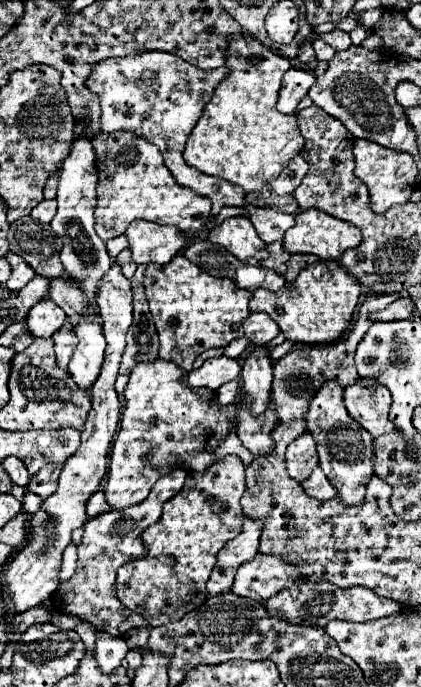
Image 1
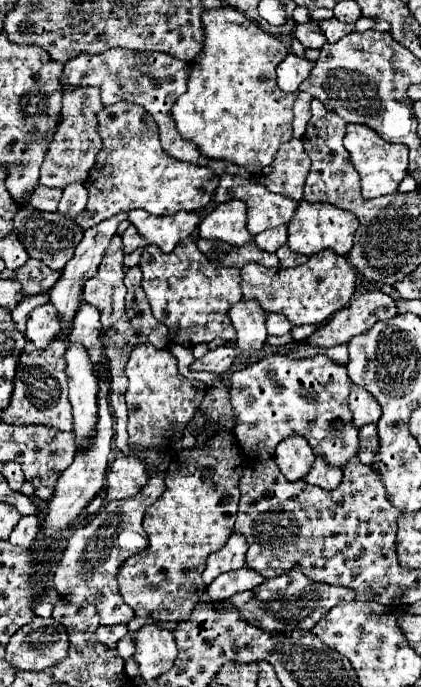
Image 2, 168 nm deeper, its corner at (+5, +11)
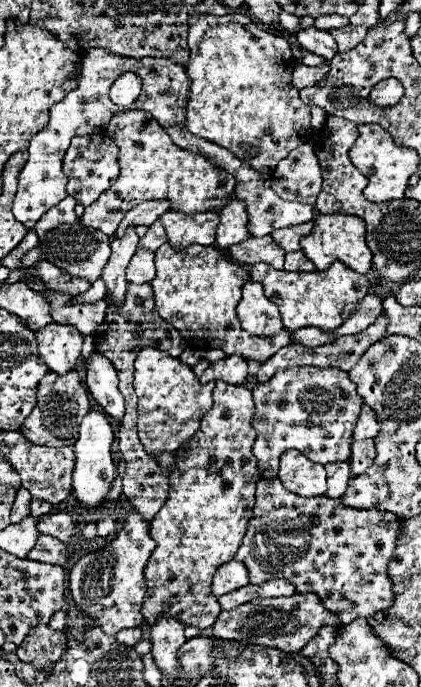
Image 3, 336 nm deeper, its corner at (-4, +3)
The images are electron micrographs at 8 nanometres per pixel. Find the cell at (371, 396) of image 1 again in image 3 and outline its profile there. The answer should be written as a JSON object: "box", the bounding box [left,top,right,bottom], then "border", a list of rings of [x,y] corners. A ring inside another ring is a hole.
{"box":[353,404,379,440],"border":[[[363,404],[361,416],[359,416],[355,432],[353,432],[353,438],[355,440],[365,440],[365,438],[375,438],[377,434],[379,434],[377,416],[375,416],[375,412],[367,404]]]}

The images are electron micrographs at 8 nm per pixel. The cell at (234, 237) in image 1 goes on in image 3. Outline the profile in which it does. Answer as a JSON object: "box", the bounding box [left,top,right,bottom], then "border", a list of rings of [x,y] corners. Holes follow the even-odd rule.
{"box":[215,200,251,248],"border":[[[231,200],[229,206],[223,208],[221,220],[217,226],[217,236],[215,244],[219,248],[231,248],[233,244],[241,244],[251,238],[249,228],[247,228],[247,208],[245,202]]]}

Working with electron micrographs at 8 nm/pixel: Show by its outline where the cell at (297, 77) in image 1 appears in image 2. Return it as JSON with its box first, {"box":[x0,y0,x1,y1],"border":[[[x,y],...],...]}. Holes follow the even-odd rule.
{"box":[276,52,312,92],"border":[[[292,52],[286,56],[286,60],[282,64],[278,64],[276,72],[278,72],[278,86],[284,92],[296,92],[300,82],[304,82],[308,78],[308,72],[312,70],[312,62],[306,58],[298,58]]]}

